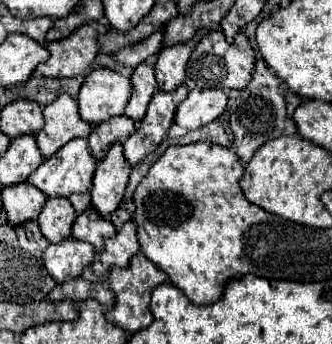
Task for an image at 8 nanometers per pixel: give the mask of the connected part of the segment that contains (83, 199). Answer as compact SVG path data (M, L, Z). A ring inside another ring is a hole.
M75 193L73 197L69 197L71 199L71 203L73 203L73 207L75 207L75 211L77 211L77 215L81 215L85 209L89 209L91 207L91 193Z

